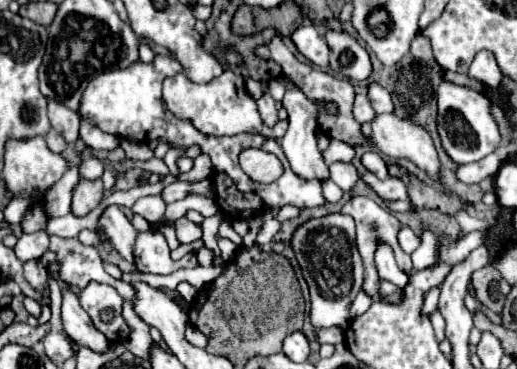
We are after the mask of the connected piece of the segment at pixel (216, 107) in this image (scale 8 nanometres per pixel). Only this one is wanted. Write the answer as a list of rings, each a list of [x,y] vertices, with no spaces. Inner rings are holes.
[[[224,70],[222,76],[214,78],[208,84],[194,84],[182,72],[176,76],[170,76],[164,80],[164,102],[176,116],[190,120],[200,132],[210,136],[234,136],[242,132],[252,132],[252,134],[262,134],[270,138],[282,138],[288,128],[288,120],[278,120],[274,128],[262,122],[256,110],[256,102],[246,90],[244,78],[232,70]],[[236,80],[240,80],[242,84],[238,86]]]

